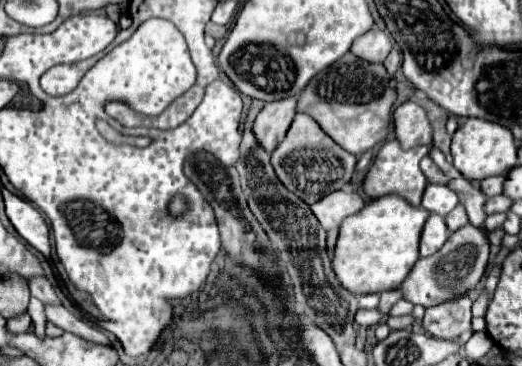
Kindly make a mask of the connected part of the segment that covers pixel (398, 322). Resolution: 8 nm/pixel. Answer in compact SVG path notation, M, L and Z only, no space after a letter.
M401 315L401 317L387 317L387 325L391 329L409 329L415 323L415 317Z

